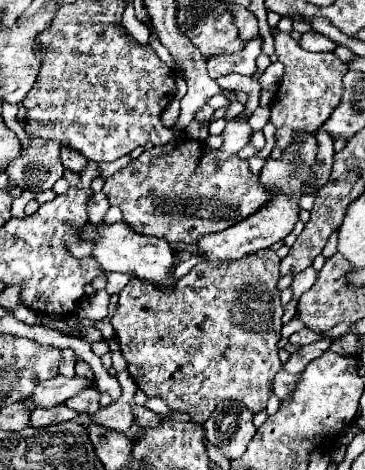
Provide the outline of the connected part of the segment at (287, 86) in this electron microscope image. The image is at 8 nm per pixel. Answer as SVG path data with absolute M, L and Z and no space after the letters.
M283 32L275 36L275 54L285 64L285 74L279 94L271 104L271 124L275 128L289 126L295 132L315 134L337 108L343 96L343 76L349 68L333 52L307 52Z

